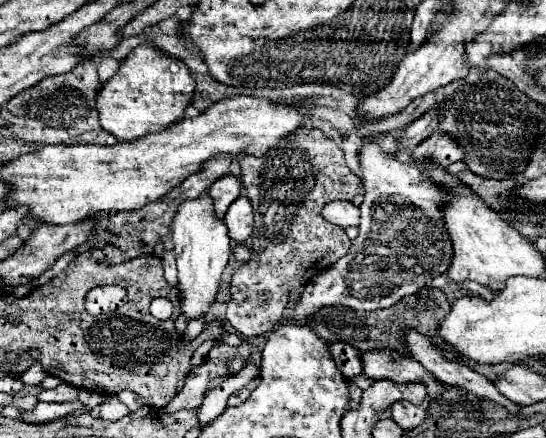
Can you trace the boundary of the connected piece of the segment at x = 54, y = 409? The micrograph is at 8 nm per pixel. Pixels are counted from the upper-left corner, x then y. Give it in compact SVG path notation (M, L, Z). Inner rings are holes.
M38 400L32 410L20 410L20 418L24 422L50 422L54 418L72 414L74 410L80 410L80 408L84 408L80 404L80 400L66 402L66 404L50 404L50 402L40 402Z

